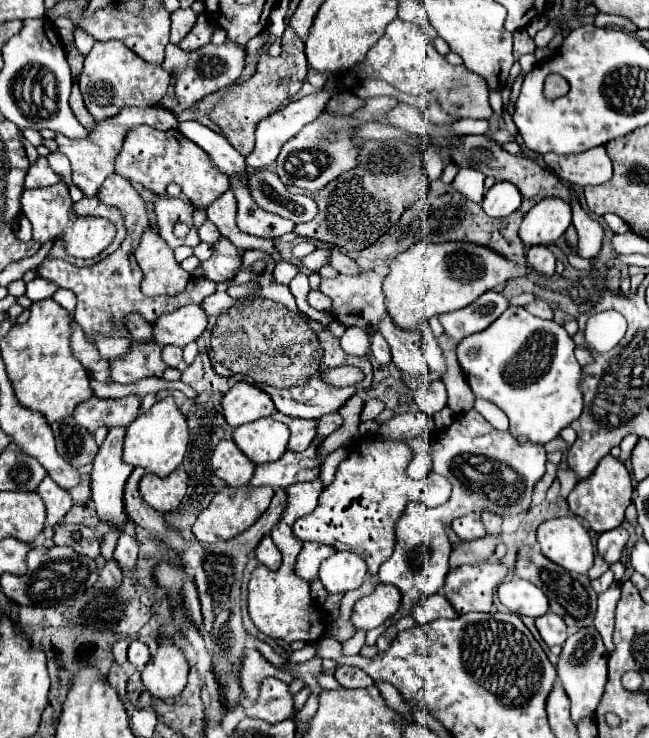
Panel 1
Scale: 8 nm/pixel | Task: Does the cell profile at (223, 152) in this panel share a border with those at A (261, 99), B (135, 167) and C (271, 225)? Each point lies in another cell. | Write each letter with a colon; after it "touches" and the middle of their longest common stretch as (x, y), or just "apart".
A: touches (232, 145)
B: touches (204, 151)
C: touches (237, 173)

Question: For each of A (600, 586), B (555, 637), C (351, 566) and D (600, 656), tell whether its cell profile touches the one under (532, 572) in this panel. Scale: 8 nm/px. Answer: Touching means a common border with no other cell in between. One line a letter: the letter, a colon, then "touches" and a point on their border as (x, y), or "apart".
A: touches (592, 588)
B: touches (561, 618)
C: apart
D: touches (580, 628)

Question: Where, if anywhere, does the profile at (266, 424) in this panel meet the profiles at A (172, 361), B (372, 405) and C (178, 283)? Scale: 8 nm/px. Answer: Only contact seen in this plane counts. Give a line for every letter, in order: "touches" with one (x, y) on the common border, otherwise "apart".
A: apart
B: apart
C: apart

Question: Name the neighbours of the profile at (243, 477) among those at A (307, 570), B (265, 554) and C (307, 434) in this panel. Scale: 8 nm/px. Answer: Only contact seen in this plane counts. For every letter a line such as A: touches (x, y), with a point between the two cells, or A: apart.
A: apart
B: apart
C: apart

